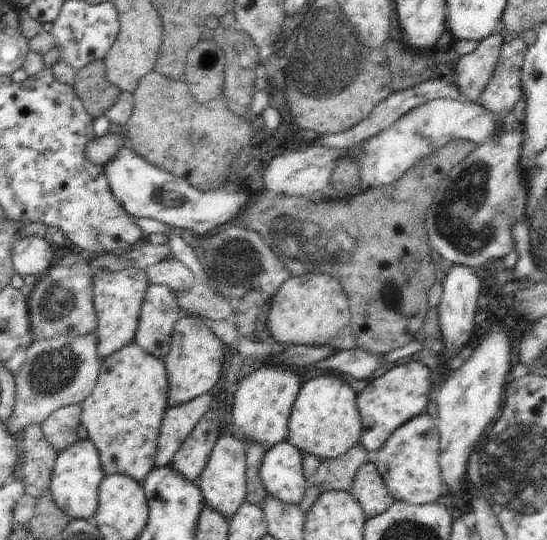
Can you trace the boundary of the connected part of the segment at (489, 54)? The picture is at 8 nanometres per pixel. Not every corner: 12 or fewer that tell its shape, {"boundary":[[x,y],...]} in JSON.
{"boundary":[[498,30],[457,63],[459,93],[475,102],[493,78]]}

